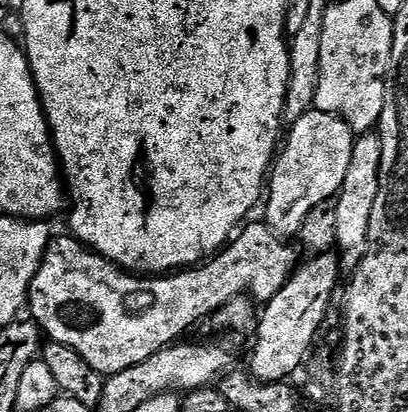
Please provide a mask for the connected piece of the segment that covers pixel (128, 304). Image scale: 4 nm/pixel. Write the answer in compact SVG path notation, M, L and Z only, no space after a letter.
M246 223L236 233L232 243L212 258L172 274L150 276L120 268L71 234L54 235L29 287L28 315L49 340L63 342L63 346L71 346L71 350L83 354L87 366L99 370L102 376L114 376L123 370L131 370L131 366L139 366L139 362L147 362L147 358L155 353L178 343L188 328L195 327L204 316L212 317L224 304L238 299L242 294L248 293L257 302L268 302L279 294L279 290L283 290L298 267L298 249L293 249L289 245L292 243L286 242L264 223L253 223Z

